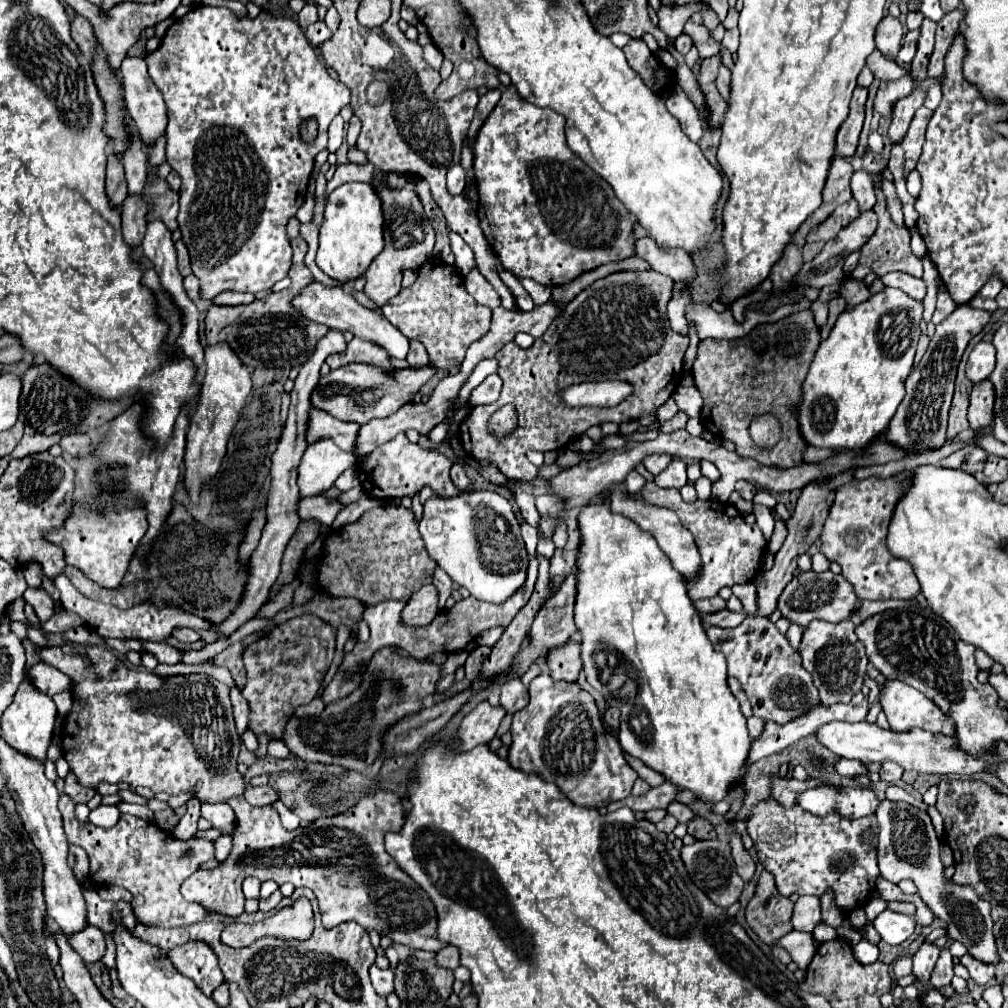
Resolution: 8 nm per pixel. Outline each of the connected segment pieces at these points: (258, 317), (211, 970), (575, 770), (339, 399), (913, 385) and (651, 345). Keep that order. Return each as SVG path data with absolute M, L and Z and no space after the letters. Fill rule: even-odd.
M294 238L292 240L292 268L290 268L290 278L292 284L290 288L282 292L274 292L266 296L264 300L254 300L248 306L216 306L212 304L206 316L206 338L208 344L218 344L218 342L228 342L230 348L236 352L236 356L246 364L246 368L256 370L256 368L278 368L286 370L292 368L292 364L304 364L312 354L318 344L318 340L328 332L326 326L322 324L312 324L310 320L304 320L296 308L292 308L290 300L310 282L314 280L312 272L304 264L306 256L306 240L304 238Z
M202 942L184 944L170 950L166 956L170 956L170 960L174 960L174 968L178 968L182 976L190 976L206 996L210 996L212 990L224 980L218 968L218 958L214 956L212 948Z
M548 674L536 676L528 690L528 706L512 720L508 762L522 772L534 772L554 782L578 806L598 808L626 798L638 774L626 762L616 734L604 728L594 698L576 682L554 682Z
M346 364L338 370L332 370L326 378L320 378L320 384L312 394L312 406L326 410L340 420L358 424L366 424L372 418L386 418L394 414L402 404L406 404L410 396L414 396L410 380L404 380L400 372L402 370L374 368L372 364ZM342 386L348 386L352 390L346 390L346 394L342 394L338 392L338 388L342 390Z
M968 304L958 306L944 322L936 326L936 334L930 340L930 346L926 354L922 356L916 370L906 380L906 396L902 404L898 406L894 418L890 420L886 440L894 442L896 446L914 450L914 452L926 452L928 448L940 448L946 440L946 424L948 424L948 408L952 402L954 392L954 378L956 378L956 366L962 358L964 348L968 342L988 324L990 312L976 310Z
M654 270L608 274L606 278L586 286L570 304L566 304L566 308L556 318L554 332L550 324L550 328L540 338L536 338L530 348L520 348L514 342L500 348L496 352L496 360L498 360L498 374L504 382L502 394L494 404L472 406L470 414L458 426L464 452L474 460L488 460L496 464L498 470L508 478L532 480L536 478L538 468L534 468L534 464L530 464L530 460L526 458L528 450L540 450L540 452L560 450L570 442L570 438L586 432L590 426L602 422L620 424L628 420L638 420L644 414L656 414L658 408L672 396L672 392L682 380L682 358L688 348L688 336L676 334L666 318L666 304L672 298L672 290L674 290L674 280ZM596 380L626 380L634 384L634 396L624 400L616 408L568 408L556 396L560 388L578 382L596 382ZM508 402L512 402L518 408L518 426L504 440L496 440L488 434L486 422L494 410L498 410Z

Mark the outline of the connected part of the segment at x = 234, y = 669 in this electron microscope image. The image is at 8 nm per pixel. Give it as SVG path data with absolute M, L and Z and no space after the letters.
M236 642L232 646L228 646L224 652L220 652L218 656L210 658L210 664L214 666L224 666L232 672L232 678L236 680L236 686L242 688L246 684L246 672L244 672L244 664L242 664L242 642Z

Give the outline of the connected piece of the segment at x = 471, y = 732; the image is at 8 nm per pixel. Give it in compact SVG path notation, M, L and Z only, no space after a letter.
M480 702L468 716L462 720L462 728L458 730L460 750L472 750L478 744L486 744L496 736L496 730L506 716L502 706L490 706L488 702Z

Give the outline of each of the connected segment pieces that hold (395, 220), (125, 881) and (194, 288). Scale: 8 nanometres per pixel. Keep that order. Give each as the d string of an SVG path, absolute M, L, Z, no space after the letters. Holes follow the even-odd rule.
M374 180L374 186L378 188L384 204L384 250L378 254L378 260L370 264L366 272L366 286L364 294L376 304L376 308L382 308L388 300L398 296L400 282L402 282L402 270L406 268L418 268L418 264L432 258L434 248L434 230L430 222L424 216L422 204L418 196L414 196L414 190L402 190L402 192L390 192L384 182Z
M60 794L58 804L64 818L64 832L72 844L78 844L86 850L90 860L88 880L94 886L124 886L134 894L132 908L134 916L142 920L148 928L172 928L178 924L192 924L206 918L206 910L200 904L190 904L180 894L180 882L186 880L200 864L214 858L214 842L212 840L176 840L166 834L158 824L146 822L142 818L122 814L118 824L112 828L98 828L94 824L82 826L72 818L72 798ZM184 850L192 854L182 860Z
M194 274L186 276L186 278L184 278L184 290L186 290L186 294L188 294L192 300L196 300L196 298L200 296L200 280L198 280Z

